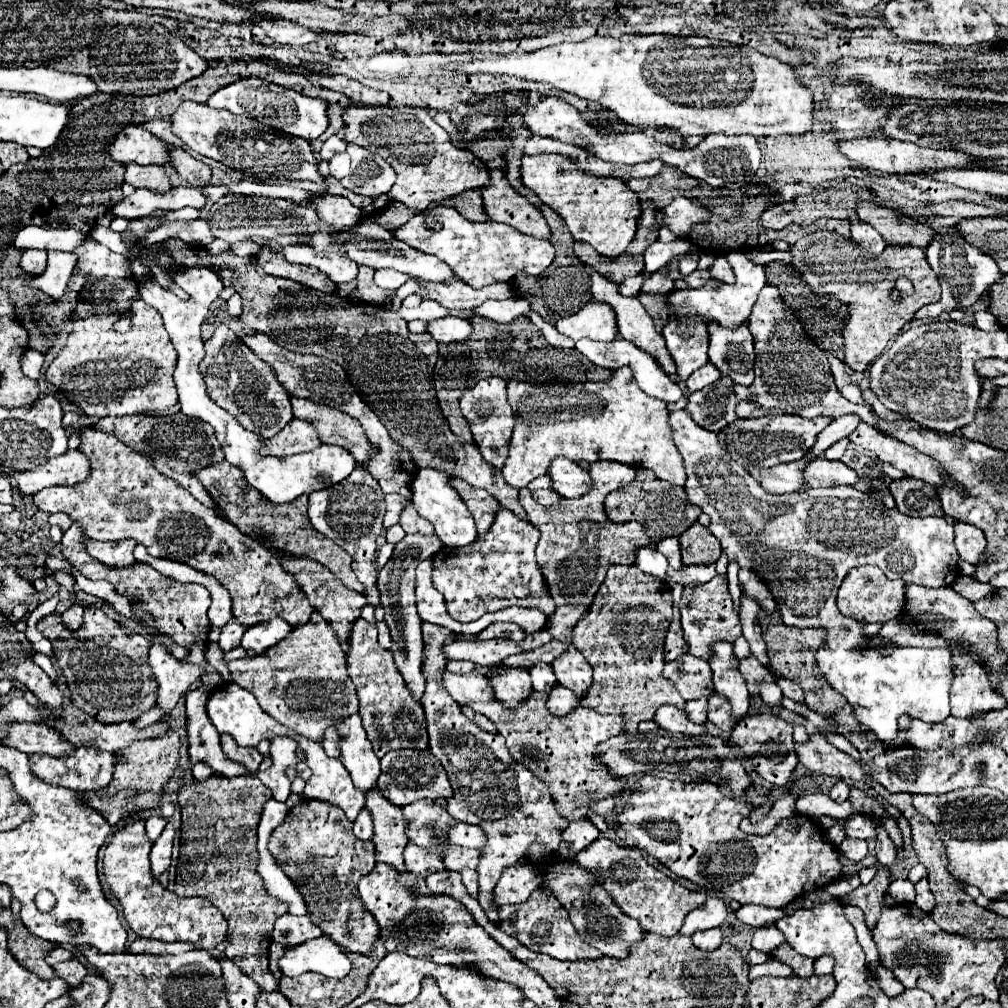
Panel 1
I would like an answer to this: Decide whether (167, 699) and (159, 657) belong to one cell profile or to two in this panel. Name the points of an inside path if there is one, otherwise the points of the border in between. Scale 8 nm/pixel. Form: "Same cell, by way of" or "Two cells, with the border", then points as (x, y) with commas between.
Same cell, by way of (159, 666)

